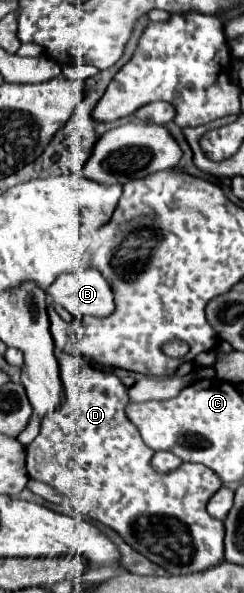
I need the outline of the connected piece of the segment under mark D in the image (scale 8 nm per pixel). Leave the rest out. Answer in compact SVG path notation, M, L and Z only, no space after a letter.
M48 306L50 331L59 356L59 378L63 384L63 402L41 420L37 438L25 446L25 462L29 478L39 480L55 488L59 494L71 500L75 512L83 518L105 524L115 530L131 548L163 566L171 574L191 574L207 570L223 560L223 522L209 516L207 502L221 488L221 480L213 470L201 464L183 462L177 470L157 472L151 466L153 450L143 442L137 428L131 426L125 408L129 404L127 386L113 374L91 366L89 360L67 350L68 324L51 306Z

